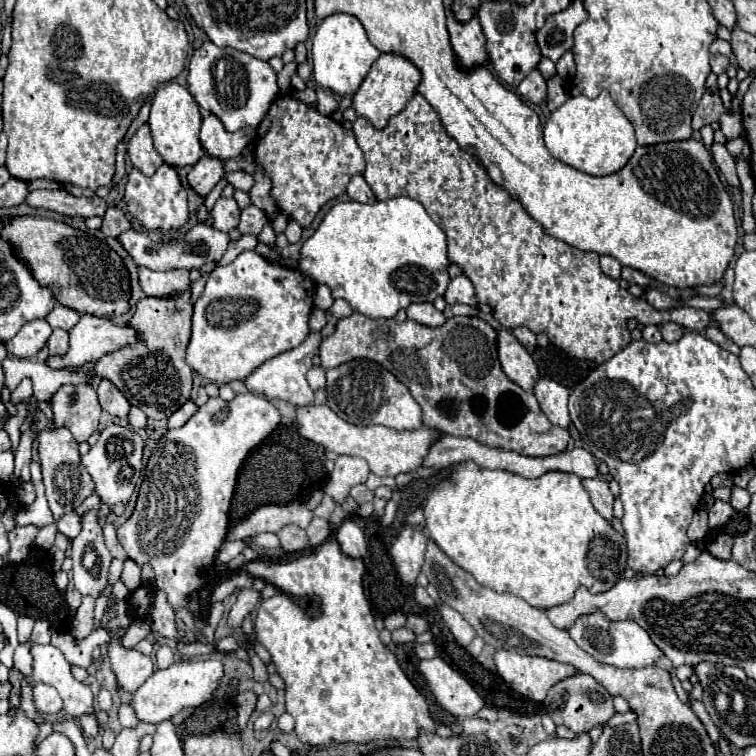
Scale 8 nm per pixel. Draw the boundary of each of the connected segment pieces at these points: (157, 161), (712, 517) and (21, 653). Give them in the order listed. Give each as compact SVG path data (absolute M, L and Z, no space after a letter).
M142 125L138 131L132 135L128 143L128 157L136 169L140 169L144 175L156 173L156 169L164 163L162 157L156 153L150 137L150 127Z
M716 501L710 511L708 511L708 527L710 529L716 529L716 527L722 527L728 523L730 515L732 515L732 507L730 503L724 503L724 501Z
M18 645L18 647L16 647L16 651L14 651L14 663L16 663L16 667L18 667L26 677L30 677L30 673L32 673L32 655L30 655L28 645Z

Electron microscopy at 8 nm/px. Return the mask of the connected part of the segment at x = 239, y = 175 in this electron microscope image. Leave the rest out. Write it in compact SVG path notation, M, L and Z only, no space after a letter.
M232 171L224 175L226 183L230 183L234 189L242 189L242 191L250 191L254 185L254 177L246 171Z

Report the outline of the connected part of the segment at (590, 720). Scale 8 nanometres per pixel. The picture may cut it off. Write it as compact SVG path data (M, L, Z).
M574 675L564 681L558 681L550 691L548 697L544 699L544 711L552 717L556 725L566 725L574 733L586 733L596 725L604 725L614 717L614 705L612 705L612 695L594 679L588 675Z

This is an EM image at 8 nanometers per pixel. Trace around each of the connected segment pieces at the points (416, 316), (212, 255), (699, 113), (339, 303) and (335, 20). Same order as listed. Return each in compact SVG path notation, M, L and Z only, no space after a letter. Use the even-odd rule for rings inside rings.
M412 303L406 309L406 313L408 313L408 319L426 327L440 327L446 321L446 317L440 311L436 311L432 303Z
M198 223L194 225L184 237L178 237L178 239L172 239L172 241L158 241L158 243L152 243L150 235L144 233L144 231L124 231L118 241L124 245L124 249L132 255L132 259L138 263L138 265L144 265L148 269L156 269L156 271L168 271L168 269L200 269L204 263L208 261L220 261L220 257L224 255L228 243L230 243L230 237L222 231L216 231L204 223Z
M706 91L706 93L702 95L702 101L700 101L694 117L692 117L692 129L698 131L698 129L702 129L704 125L710 125L710 123L718 121L718 117L720 117L724 111L726 111L726 109L722 107L720 97L714 97L710 91Z
M336 299L334 305L330 307L330 313L336 315L338 319L342 319L342 317L350 317L354 311L352 311L352 307L348 305L348 301L344 301L344 299Z
M334 13L326 17L312 39L314 79L320 87L330 89L336 95L348 95L348 93L354 95L378 57L380 51L368 41L362 23L348 13Z

